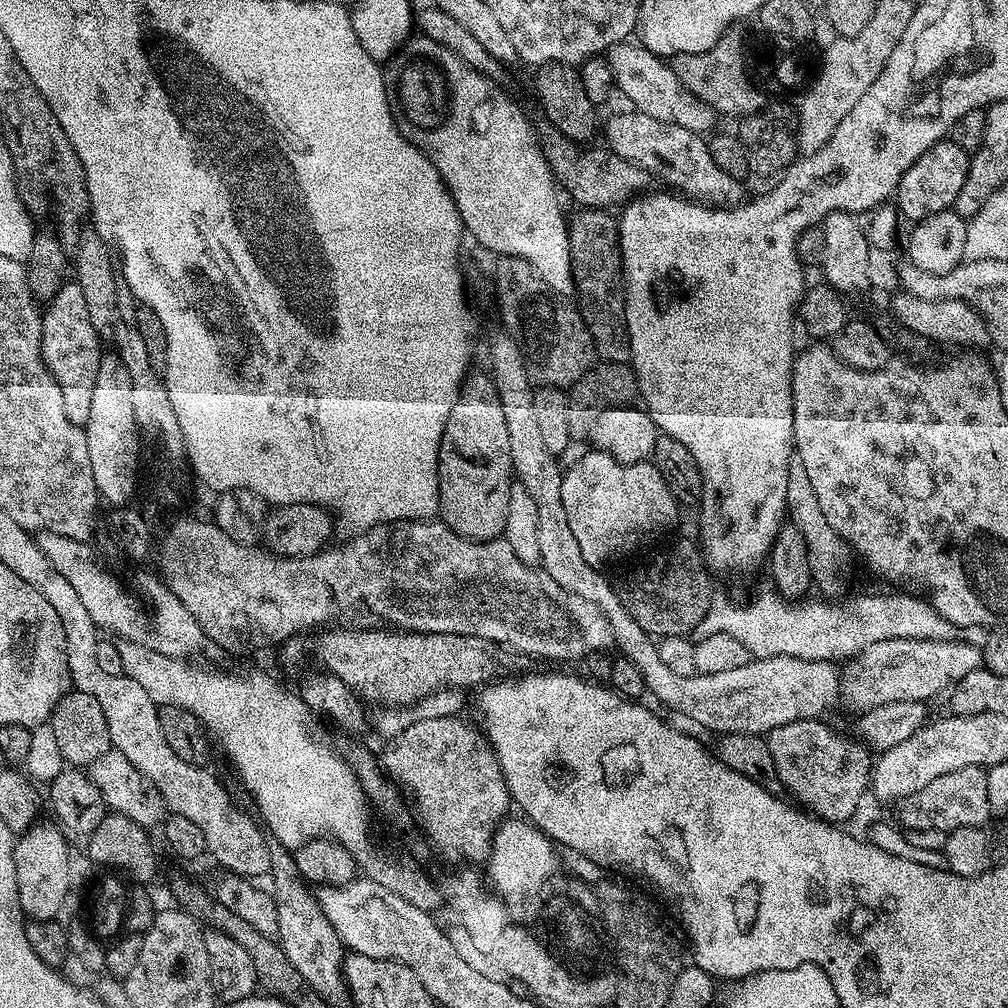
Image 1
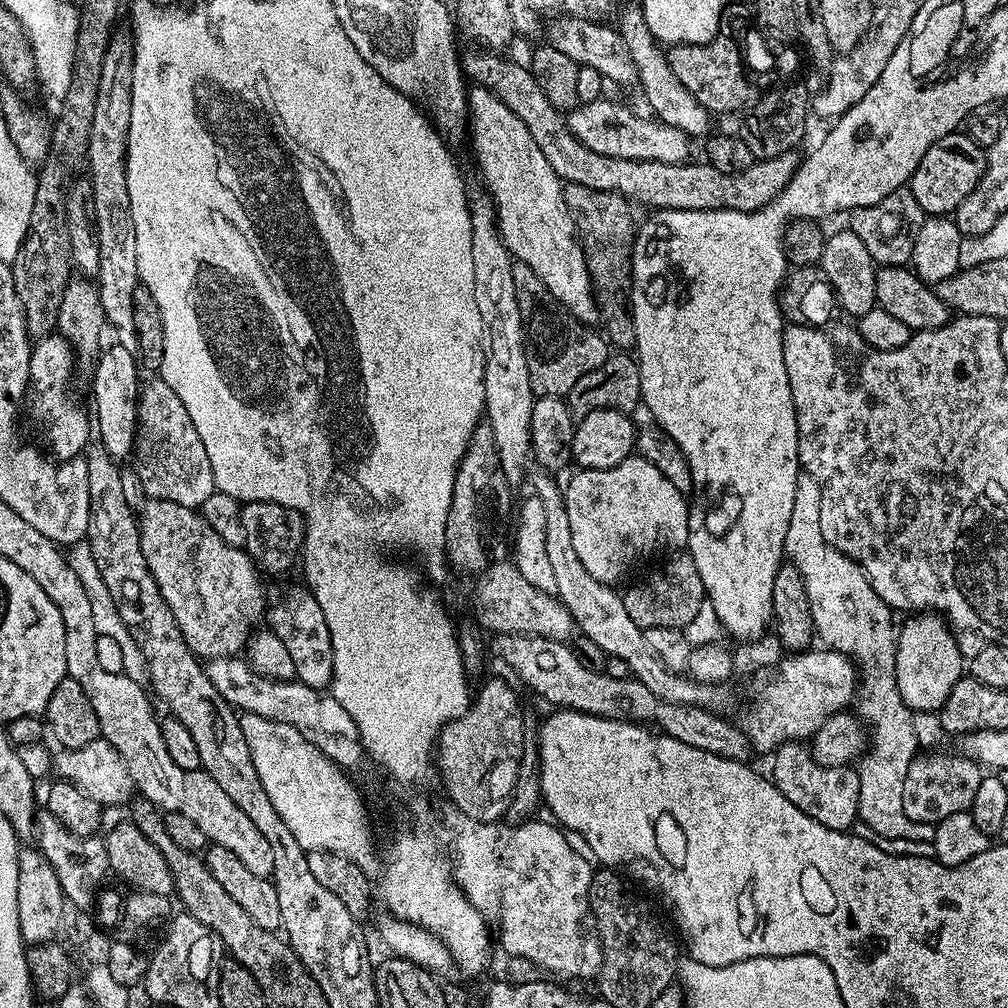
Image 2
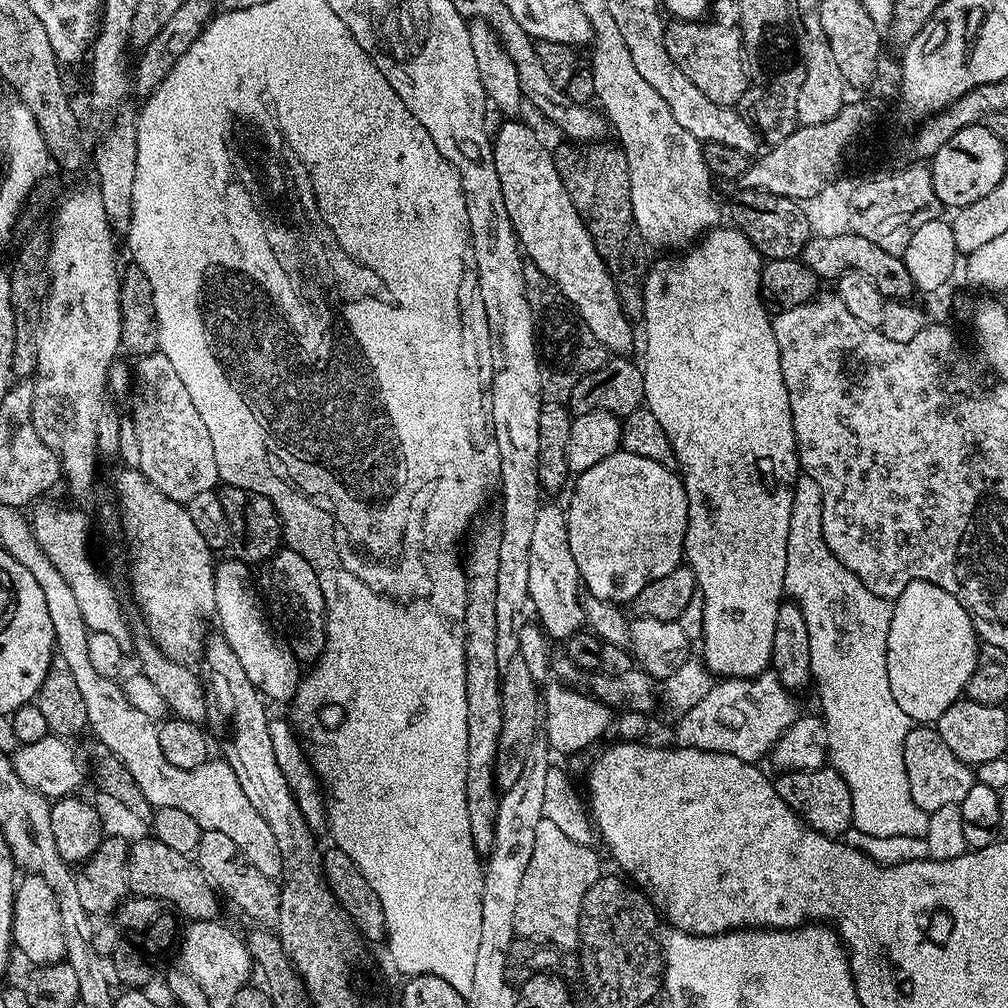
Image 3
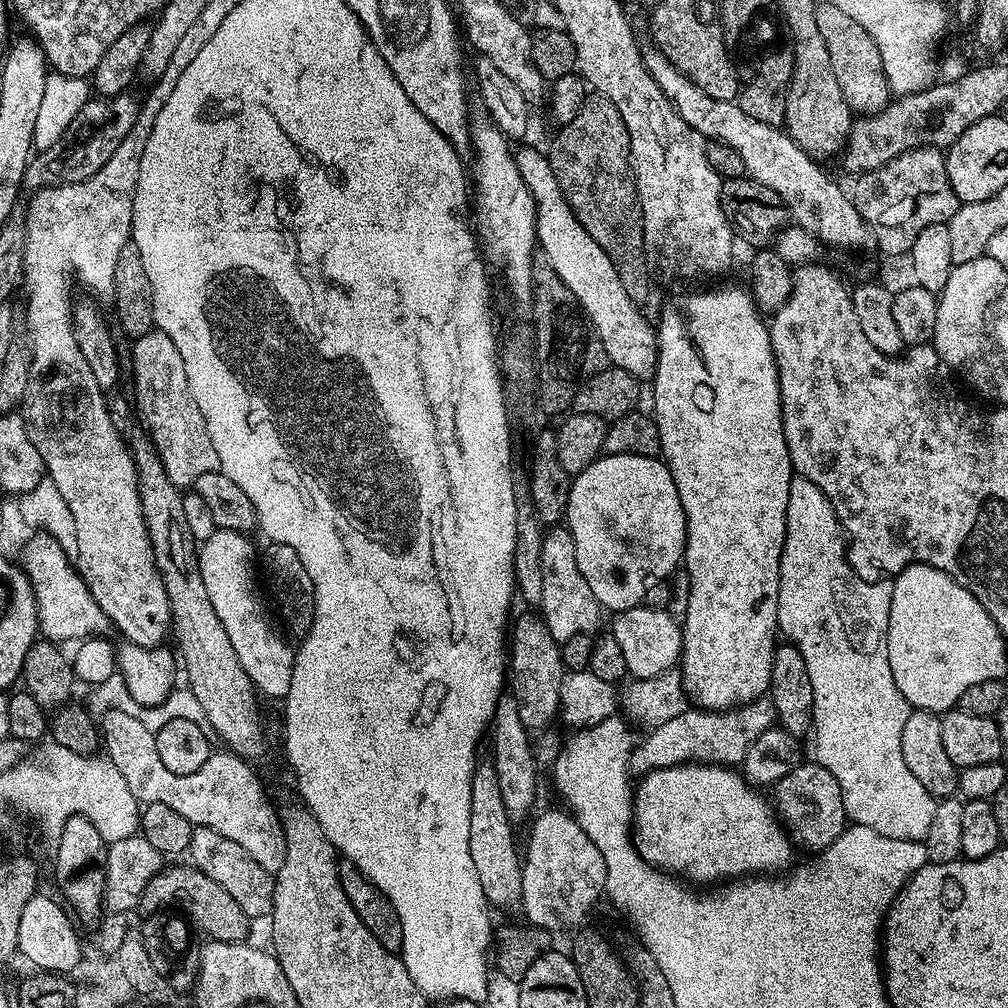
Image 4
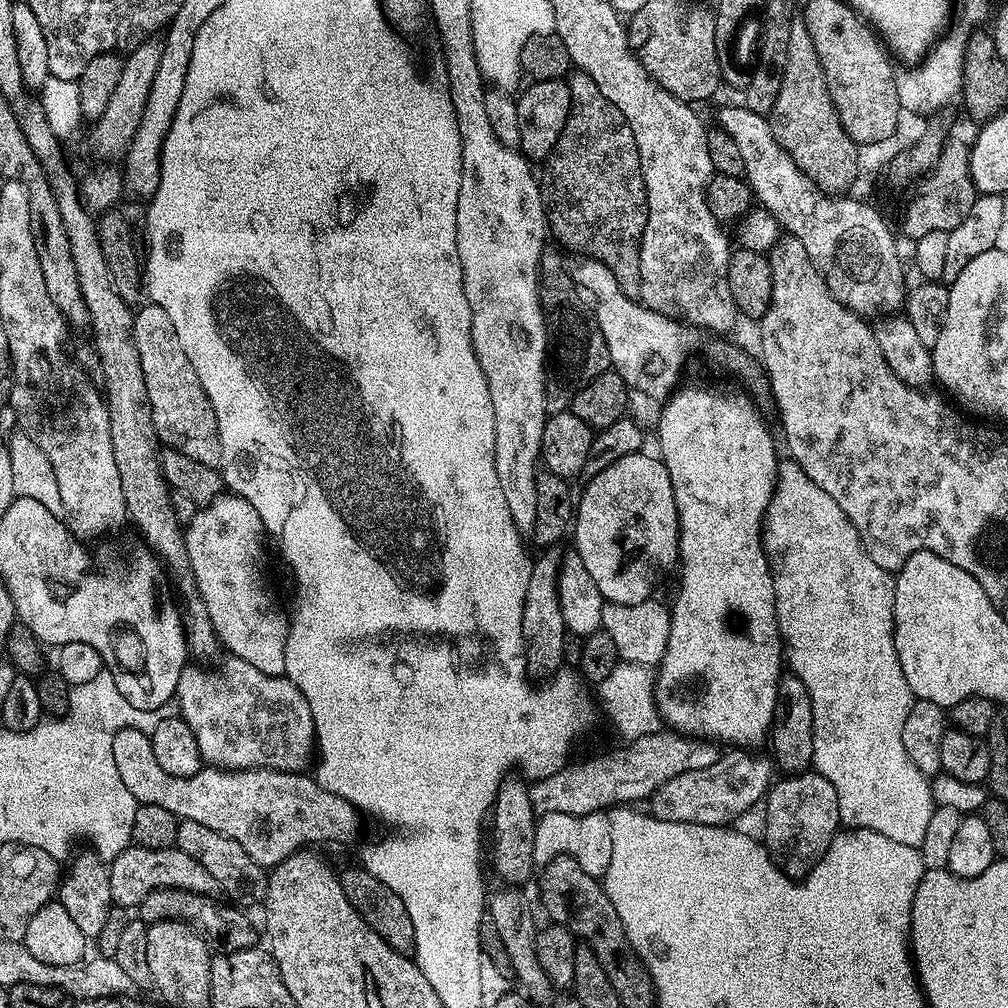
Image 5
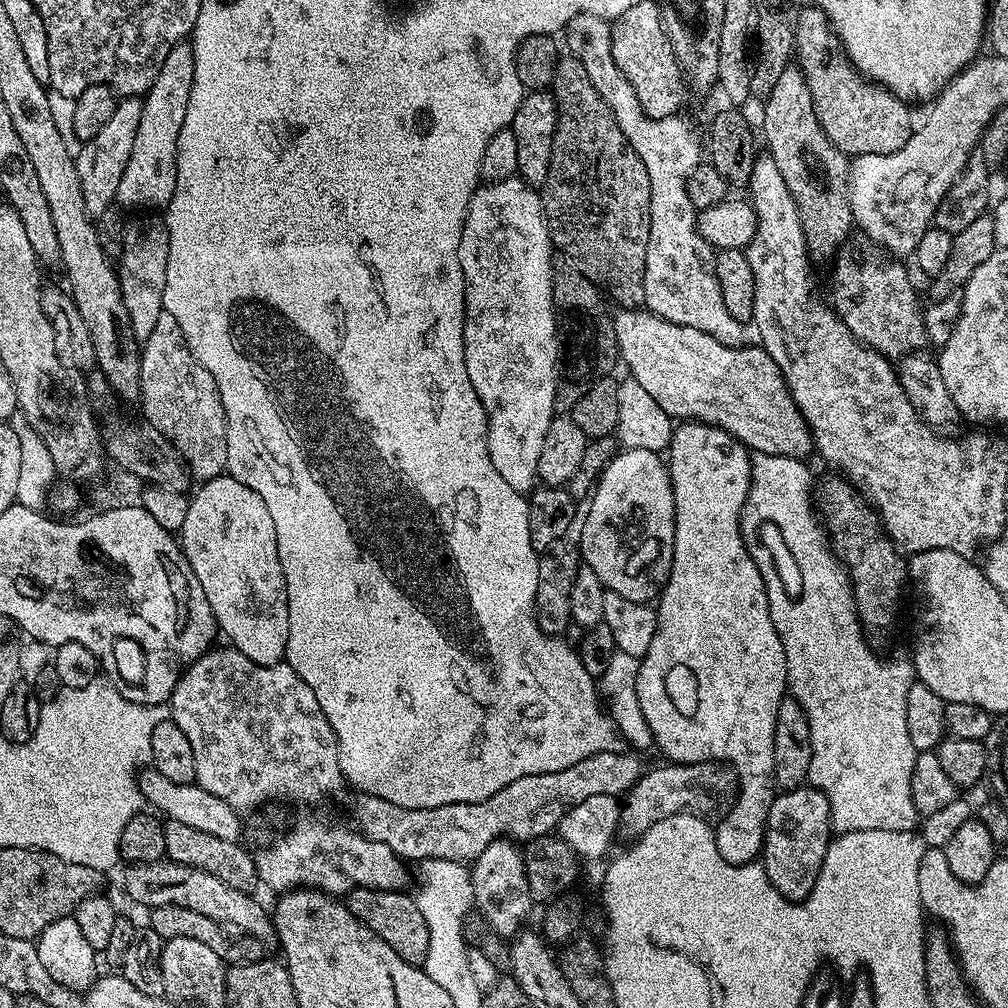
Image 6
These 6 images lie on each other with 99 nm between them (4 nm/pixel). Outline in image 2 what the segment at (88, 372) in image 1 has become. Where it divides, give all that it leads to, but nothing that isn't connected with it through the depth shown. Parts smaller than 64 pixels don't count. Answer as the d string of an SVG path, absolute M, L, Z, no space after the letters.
M49 334L35 341L30 354L30 404L36 416L48 416L48 440L52 443L51 455L57 461L73 460L85 451L93 439L94 424L90 412L76 401L72 393L72 367L78 364L74 349L63 336Z

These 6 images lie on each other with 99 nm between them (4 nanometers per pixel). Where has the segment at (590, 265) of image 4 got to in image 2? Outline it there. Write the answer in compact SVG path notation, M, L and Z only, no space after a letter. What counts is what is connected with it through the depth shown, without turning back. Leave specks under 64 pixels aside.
M473 87L468 93L468 110L476 164L480 167L480 176L484 179L485 186L488 187L485 188L487 195L496 203L496 226L500 229L504 245L515 259L526 262L526 266L530 266L530 270L534 270L534 274L542 278L546 290L550 290L550 294L554 294L554 298L558 298L560 305L574 314L574 318L589 326L595 325L598 313L592 279L588 276L586 258L577 239L576 227L572 224L572 215L564 201L564 184L560 176L554 174L550 162L546 162L546 154L538 150L538 142L530 138L530 130L526 130L522 118L518 118L518 114L514 114L514 110L510 110L510 106L506 106L506 102L499 100L490 89Z

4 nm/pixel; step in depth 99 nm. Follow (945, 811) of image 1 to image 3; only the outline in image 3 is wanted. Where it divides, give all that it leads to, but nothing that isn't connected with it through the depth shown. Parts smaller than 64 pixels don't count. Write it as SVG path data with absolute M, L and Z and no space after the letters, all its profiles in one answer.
M912 726L905 740L906 776L909 778L910 798L922 812L933 812L941 806L960 804L966 794L970 794L974 783L973 769L942 742L942 738L932 726Z

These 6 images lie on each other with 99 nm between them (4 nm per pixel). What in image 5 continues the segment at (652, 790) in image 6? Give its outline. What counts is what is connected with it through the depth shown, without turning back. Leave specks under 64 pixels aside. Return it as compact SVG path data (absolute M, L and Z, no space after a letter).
M728 750L721 754L718 759L714 762L714 766L705 766L703 770L688 770L686 774L678 774L678 778L670 778L666 783L658 786L656 791L652 793L650 797L650 808L651 815L655 816L657 820L669 820L670 822L682 822L685 826L703 826L706 828L722 828L731 825L733 822L731 820L736 820L739 818L743 812L748 812L752 807L759 805L761 801L765 799L768 795L769 788L772 787L774 783L774 761L771 755L764 754L764 756L756 756L760 754L753 754L748 750Z

